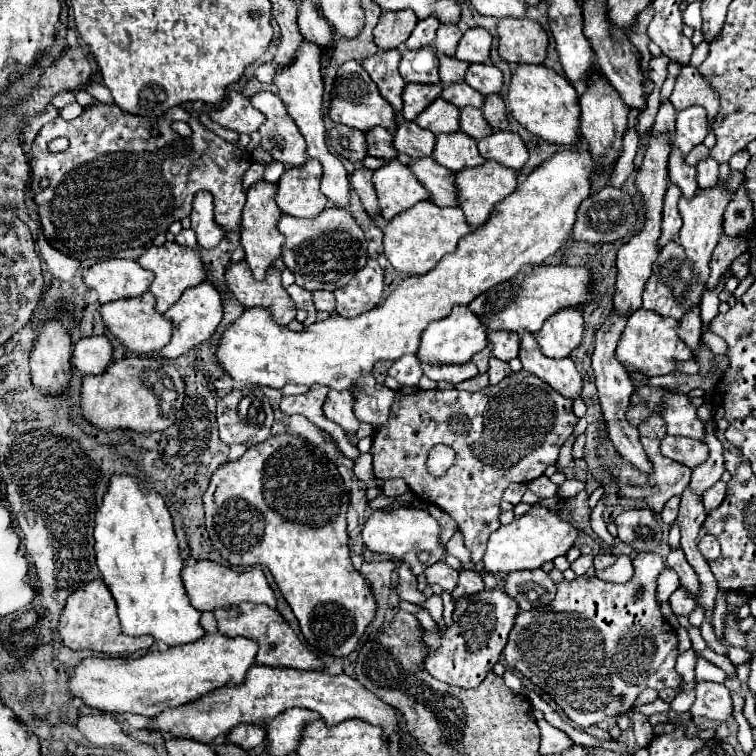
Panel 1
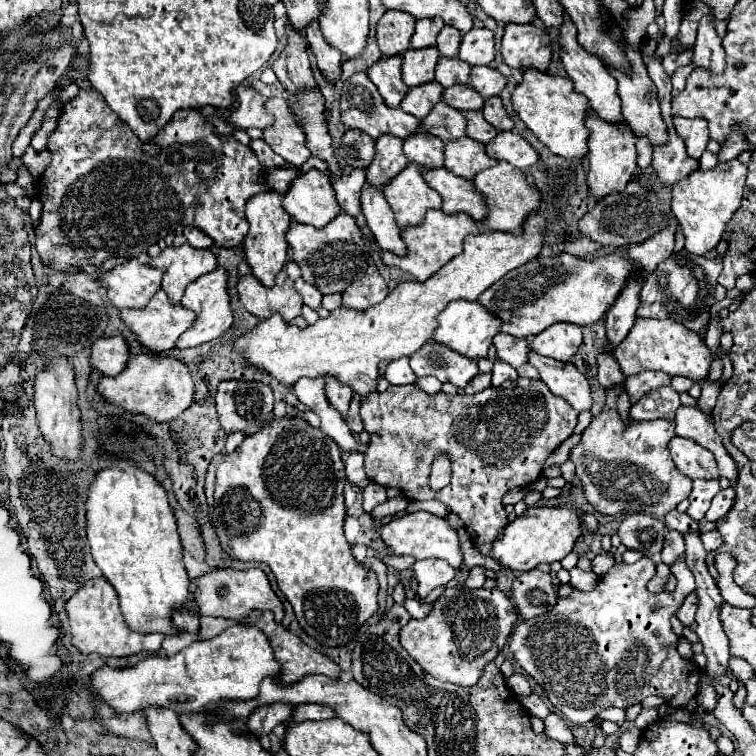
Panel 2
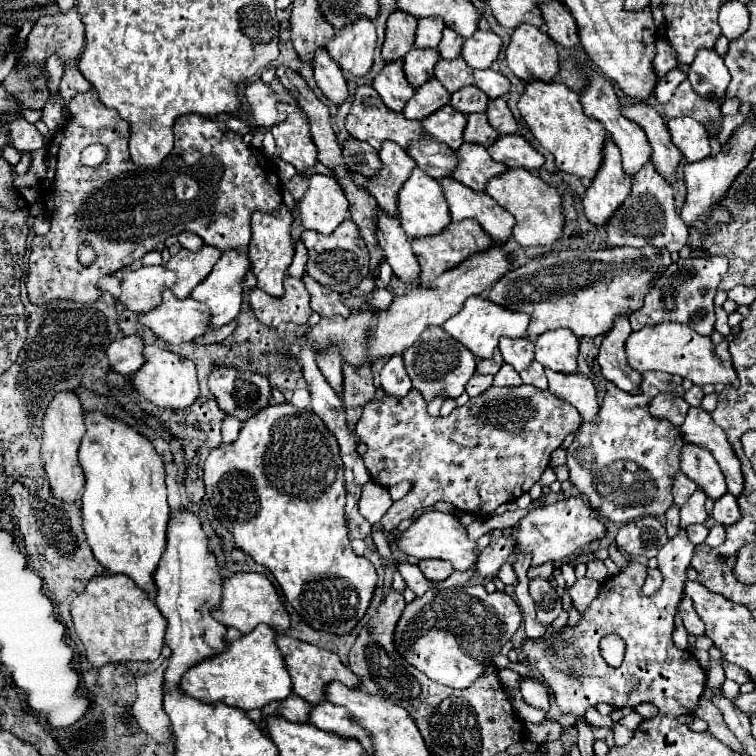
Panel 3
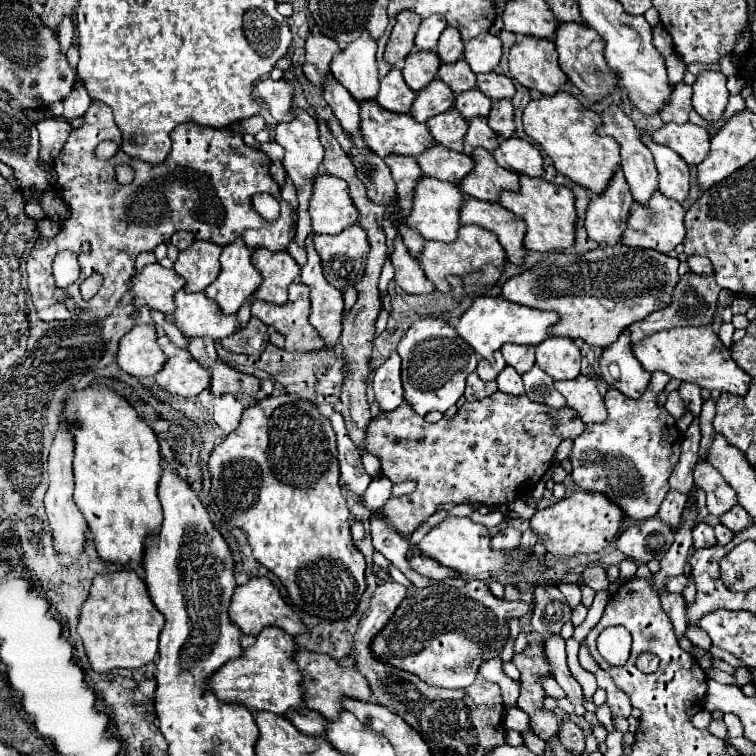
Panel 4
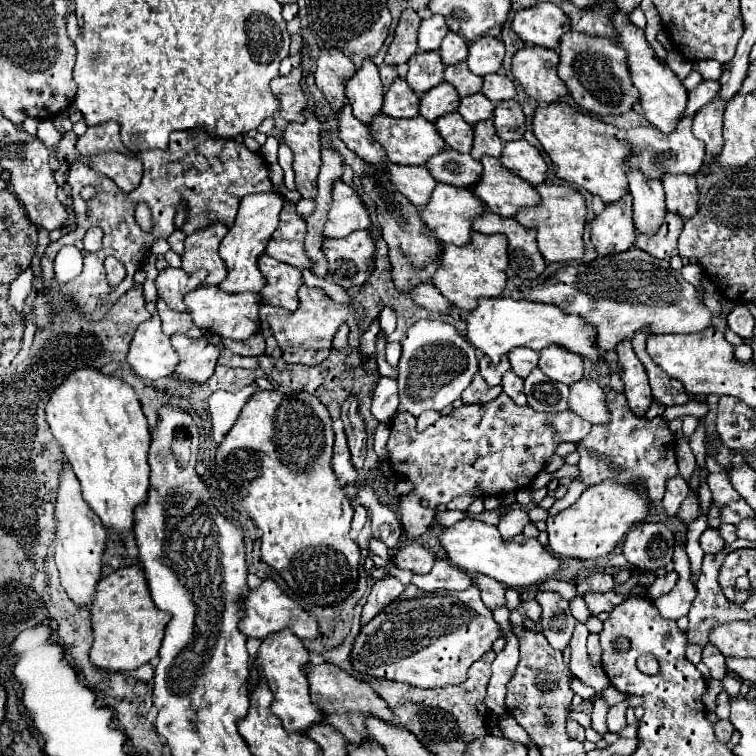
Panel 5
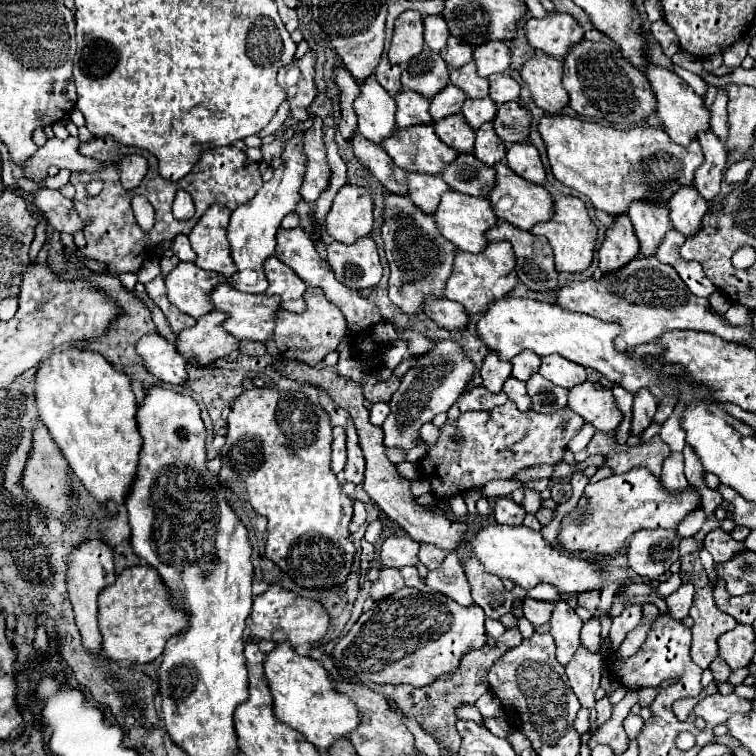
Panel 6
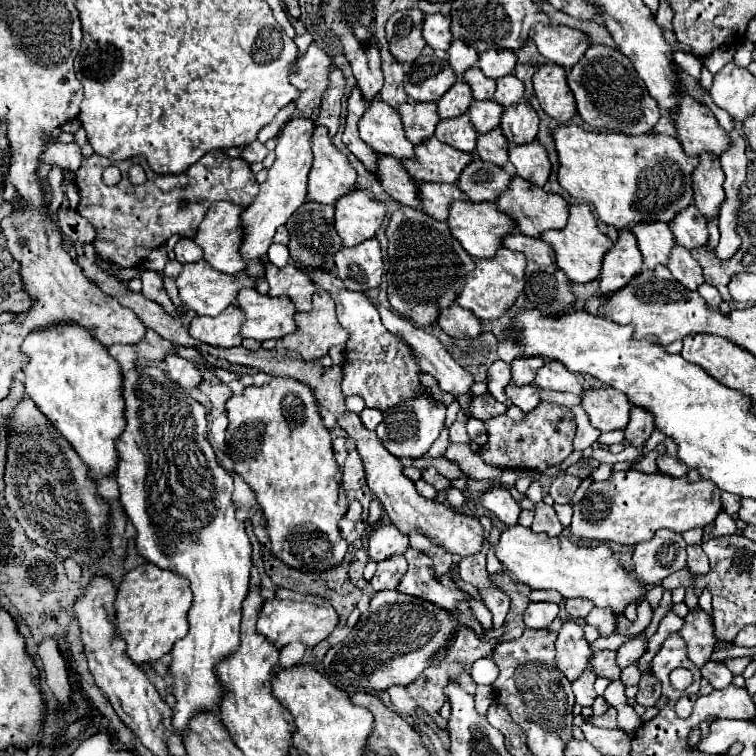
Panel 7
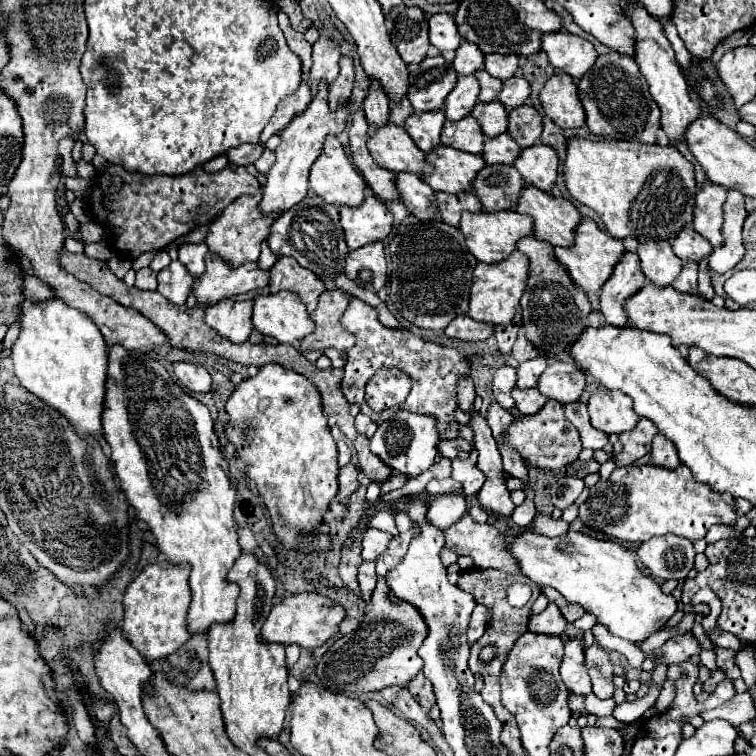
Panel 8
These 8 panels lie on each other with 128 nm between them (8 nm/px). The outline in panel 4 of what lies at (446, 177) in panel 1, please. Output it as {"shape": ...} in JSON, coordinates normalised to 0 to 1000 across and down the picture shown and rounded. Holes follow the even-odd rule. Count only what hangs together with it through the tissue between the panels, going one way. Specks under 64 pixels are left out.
{"shape":[[[614,259],[608,278],[608,296],[630,296],[659,312],[659,320],[669,331],[669,339],[677,349],[690,349],[693,344],[693,294],[661,272],[659,267],[643,267],[632,262]]]}

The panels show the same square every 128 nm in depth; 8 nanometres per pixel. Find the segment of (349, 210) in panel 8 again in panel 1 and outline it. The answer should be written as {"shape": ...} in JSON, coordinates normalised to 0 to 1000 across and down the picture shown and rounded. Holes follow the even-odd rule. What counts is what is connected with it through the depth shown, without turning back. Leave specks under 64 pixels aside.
{"shape":[[[407,212],[399,220],[381,220],[368,238],[365,270],[381,286],[415,288],[431,275],[434,265],[423,254],[426,222],[421,212]]]}

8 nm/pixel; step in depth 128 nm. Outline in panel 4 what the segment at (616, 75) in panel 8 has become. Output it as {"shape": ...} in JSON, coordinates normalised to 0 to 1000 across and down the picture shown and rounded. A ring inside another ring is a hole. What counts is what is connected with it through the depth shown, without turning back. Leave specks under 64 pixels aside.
{"shape":[[[738,29],[738,37],[735,37],[735,66],[741,71],[741,90],[751,98],[751,103],[770,119],[770,124],[788,135],[794,132],[796,127],[802,127],[804,122],[810,122],[815,114],[817,114],[817,106],[812,103],[812,98],[807,98],[807,90],[802,87],[799,77],[796,82],[788,82],[786,79],[786,71],[778,66],[778,61],[783,56],[794,56],[796,50],[791,50],[791,45],[786,45],[786,40],[780,40],[778,34],[772,32],[762,32],[762,29]]]}

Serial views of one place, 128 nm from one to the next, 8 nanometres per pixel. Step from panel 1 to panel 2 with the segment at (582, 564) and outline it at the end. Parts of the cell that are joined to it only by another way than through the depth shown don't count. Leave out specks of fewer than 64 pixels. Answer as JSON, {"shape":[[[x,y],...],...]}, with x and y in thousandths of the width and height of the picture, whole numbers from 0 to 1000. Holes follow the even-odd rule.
{"shape":[[[765,749],[754,754],[754,775],[767,778],[767,780],[783,780],[791,770],[791,762],[786,757],[772,757]]]}

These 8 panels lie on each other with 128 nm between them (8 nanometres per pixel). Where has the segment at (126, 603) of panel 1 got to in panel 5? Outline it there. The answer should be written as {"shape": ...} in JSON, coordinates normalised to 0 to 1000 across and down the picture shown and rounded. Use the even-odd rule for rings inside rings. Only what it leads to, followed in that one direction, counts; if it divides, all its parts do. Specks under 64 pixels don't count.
{"shape":[[[106,487],[90,497],[61,537],[61,558],[108,640],[108,659],[159,717],[177,698],[180,669],[196,661],[198,566],[180,519],[151,497]]]}

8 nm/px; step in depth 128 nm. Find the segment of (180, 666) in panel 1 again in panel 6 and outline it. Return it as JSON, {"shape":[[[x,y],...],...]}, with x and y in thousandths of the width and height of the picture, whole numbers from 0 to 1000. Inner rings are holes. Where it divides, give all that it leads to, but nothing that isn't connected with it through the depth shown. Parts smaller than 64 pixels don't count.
{"shape":[[[381,847],[365,852],[365,857],[352,868],[349,886],[362,921],[365,952],[394,966],[421,992],[434,992],[444,976],[460,974],[474,960],[476,947],[468,929],[439,910],[439,902],[421,873],[397,868]]]}

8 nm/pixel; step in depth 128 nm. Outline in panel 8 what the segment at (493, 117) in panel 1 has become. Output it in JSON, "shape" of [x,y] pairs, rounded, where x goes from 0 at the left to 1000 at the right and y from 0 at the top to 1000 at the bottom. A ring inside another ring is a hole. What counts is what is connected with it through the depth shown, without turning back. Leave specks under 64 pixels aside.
{"shape":[[[693,138],[677,143],[672,151],[672,172],[669,172],[688,196],[704,193],[717,175],[717,153],[709,143]]]}

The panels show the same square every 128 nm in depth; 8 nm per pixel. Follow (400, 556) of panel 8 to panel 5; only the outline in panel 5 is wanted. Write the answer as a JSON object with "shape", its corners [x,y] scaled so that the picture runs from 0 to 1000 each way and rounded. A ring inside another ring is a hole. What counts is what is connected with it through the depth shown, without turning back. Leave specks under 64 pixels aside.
{"shape":[[[511,762],[508,767],[500,767],[487,786],[487,796],[481,799],[479,828],[487,825],[495,815],[500,815],[511,802],[516,802],[532,783],[534,775],[521,762]]]}

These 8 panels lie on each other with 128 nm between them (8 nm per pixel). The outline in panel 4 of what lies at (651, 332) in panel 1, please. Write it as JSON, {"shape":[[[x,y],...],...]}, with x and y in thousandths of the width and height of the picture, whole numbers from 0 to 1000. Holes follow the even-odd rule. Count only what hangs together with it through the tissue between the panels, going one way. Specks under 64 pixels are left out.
{"shape":[[[899,431],[899,434],[876,437],[852,447],[844,455],[836,455],[836,466],[852,489],[857,492],[876,489],[889,500],[915,505],[926,513],[960,516],[981,524],[992,511],[992,497],[981,487],[976,487],[976,481],[966,474],[963,460],[952,452],[952,447],[942,439],[942,434]]]}

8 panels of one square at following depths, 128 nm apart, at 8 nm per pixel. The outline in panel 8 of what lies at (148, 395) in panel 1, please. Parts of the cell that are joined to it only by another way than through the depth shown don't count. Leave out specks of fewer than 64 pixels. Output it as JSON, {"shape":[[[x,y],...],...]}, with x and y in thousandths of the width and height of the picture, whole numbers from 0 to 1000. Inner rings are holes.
{"shape":[[[299,397],[272,410],[272,429],[310,455],[328,450],[333,439],[333,397]]]}

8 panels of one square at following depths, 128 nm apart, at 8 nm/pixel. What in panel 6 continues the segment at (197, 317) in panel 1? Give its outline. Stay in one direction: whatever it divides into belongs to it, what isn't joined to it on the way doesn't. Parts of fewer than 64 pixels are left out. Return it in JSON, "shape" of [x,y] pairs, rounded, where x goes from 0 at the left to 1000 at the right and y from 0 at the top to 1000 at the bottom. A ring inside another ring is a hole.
{"shape":[[[399,177],[389,180],[376,201],[373,201],[373,209],[376,209],[376,220],[368,222],[362,228],[362,235],[349,241],[349,246],[341,251],[341,257],[315,272],[307,286],[304,286],[304,296],[302,296],[302,320],[304,320],[304,336],[307,336],[307,344],[312,349],[312,362],[304,368],[304,376],[317,384],[317,386],[328,386],[328,389],[347,389],[352,381],[354,381],[354,373],[352,373],[352,365],[349,365],[349,344],[354,339],[362,336],[362,325],[365,325],[365,304],[370,302],[370,294],[373,288],[381,283],[381,280],[389,280],[394,265],[397,265],[397,243],[399,243],[399,235],[402,235],[402,201],[399,201],[399,190],[397,190],[397,183]]]}

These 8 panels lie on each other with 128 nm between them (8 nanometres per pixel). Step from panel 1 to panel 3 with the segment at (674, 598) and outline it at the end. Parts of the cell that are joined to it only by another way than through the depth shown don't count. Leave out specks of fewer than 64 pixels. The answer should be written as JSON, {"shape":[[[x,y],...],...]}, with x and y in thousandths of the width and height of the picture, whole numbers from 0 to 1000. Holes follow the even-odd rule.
{"shape":[[[907,788],[902,791],[902,796],[899,796],[899,802],[897,802],[897,815],[899,815],[905,831],[910,833],[910,839],[915,839],[915,841],[926,841],[926,839],[931,839],[929,820],[923,817],[923,812],[921,812],[918,799],[913,796],[913,791],[907,791]]]}

